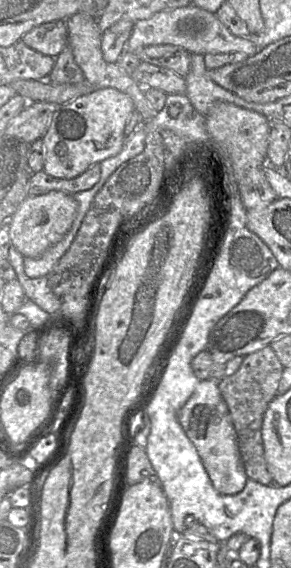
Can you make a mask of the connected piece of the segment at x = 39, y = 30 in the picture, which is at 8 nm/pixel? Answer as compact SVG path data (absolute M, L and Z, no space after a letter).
M55 20L34 27L21 40L30 48L52 57L57 57L68 44L65 20Z

